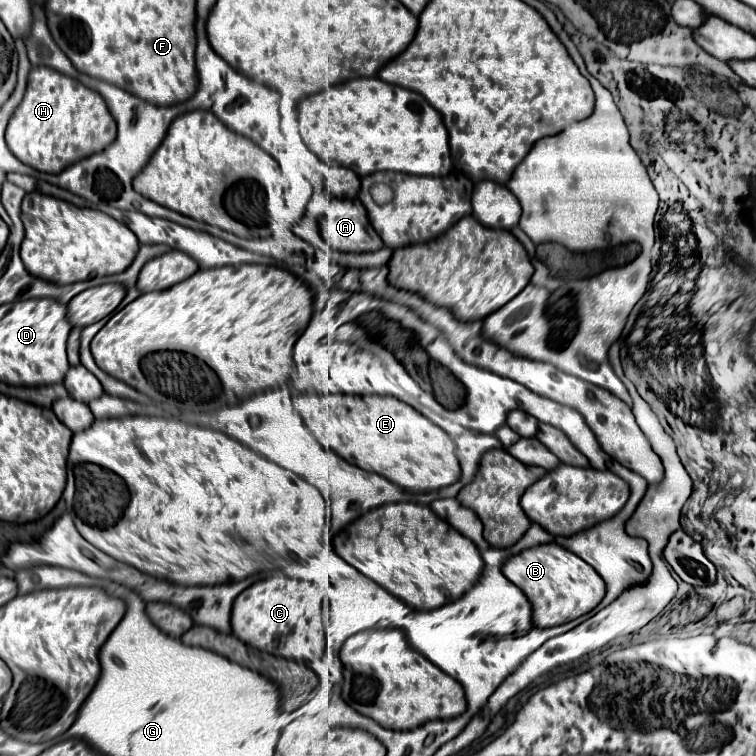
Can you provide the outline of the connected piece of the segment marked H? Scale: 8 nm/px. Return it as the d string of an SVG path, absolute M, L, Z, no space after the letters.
M32 67L24 101L6 129L6 143L16 159L44 173L60 173L68 165L100 153L114 139L116 121L98 93L54 69Z

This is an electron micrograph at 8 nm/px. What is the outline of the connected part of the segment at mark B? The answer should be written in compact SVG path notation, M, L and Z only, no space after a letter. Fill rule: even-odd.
M556 543L530 547L510 557L502 571L528 597L532 605L532 621L542 629L556 627L590 613L606 595L602 577L578 555Z

